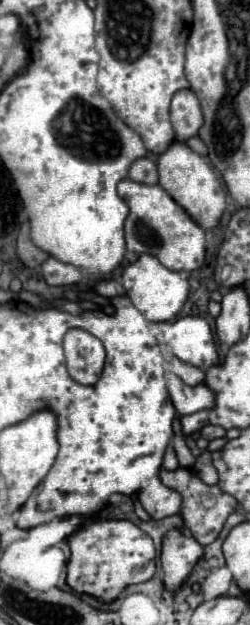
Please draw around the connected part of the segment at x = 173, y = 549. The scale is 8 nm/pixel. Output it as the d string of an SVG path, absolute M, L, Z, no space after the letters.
M171 530L163 540L161 566L165 572L165 588L175 592L191 574L197 560L203 556L203 546L189 534Z

